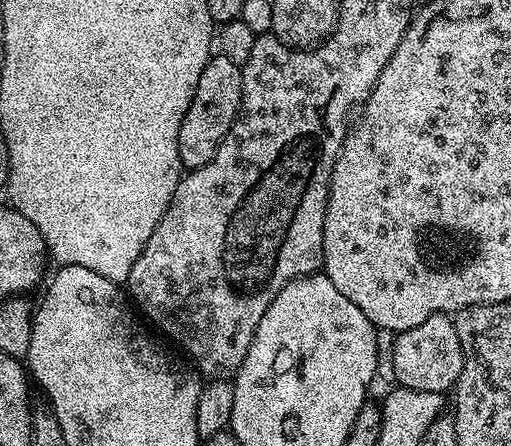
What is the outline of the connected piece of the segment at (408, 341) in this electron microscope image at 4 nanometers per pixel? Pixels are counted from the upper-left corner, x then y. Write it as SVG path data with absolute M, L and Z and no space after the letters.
M445 313L426 317L422 325L414 325L414 329L399 332L390 362L396 374L395 382L401 387L441 393L447 392L447 387L448 390L455 388L456 378L462 373L464 354L453 316Z

